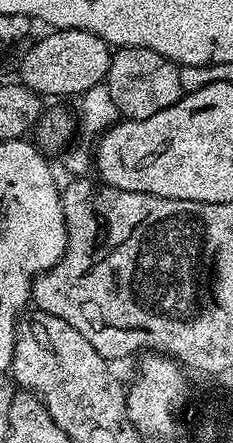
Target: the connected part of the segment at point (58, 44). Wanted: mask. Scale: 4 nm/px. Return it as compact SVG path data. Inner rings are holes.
M58 28L47 33L20 64L19 83L25 84L42 98L48 96L73 96L79 98L94 86L108 79L113 49L98 34L77 28Z

